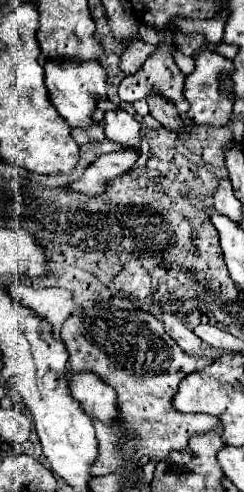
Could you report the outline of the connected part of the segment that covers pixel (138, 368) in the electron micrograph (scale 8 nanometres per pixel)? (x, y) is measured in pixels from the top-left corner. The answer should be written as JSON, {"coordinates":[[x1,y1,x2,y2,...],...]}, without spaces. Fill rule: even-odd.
{"coordinates":[[114,295,102,303,84,303,64,321,60,335,70,353,68,369,72,373,96,373,118,395,118,427,96,425,98,459,92,465,94,475,114,473,122,467,122,441,128,437,136,441,132,455,136,461,144,455,158,457,162,461,170,451,186,449,188,439,194,433,220,425,216,417,182,415,172,409,172,397,178,391,180,381,186,375,208,367,214,359,184,353,176,341,166,335,162,321,134,307,130,299]]}

